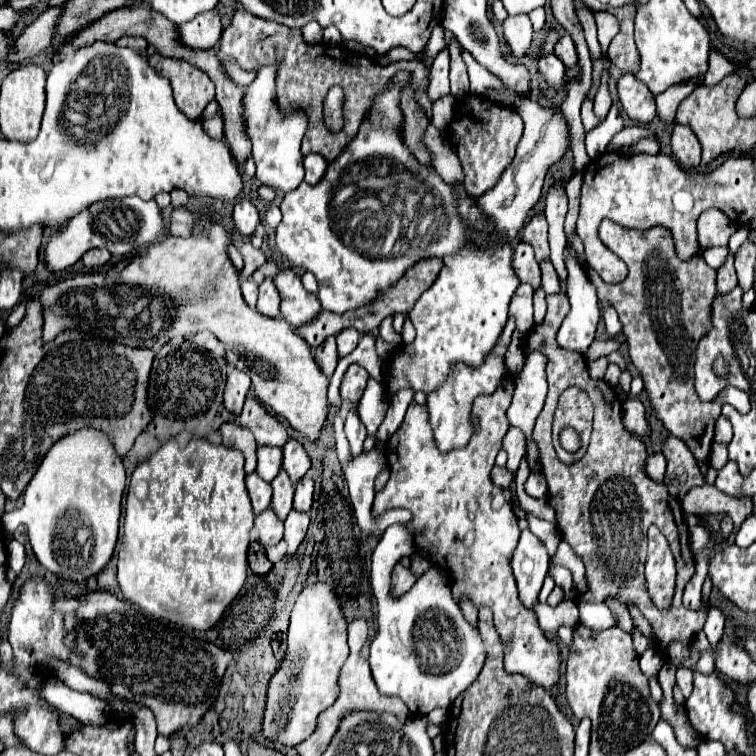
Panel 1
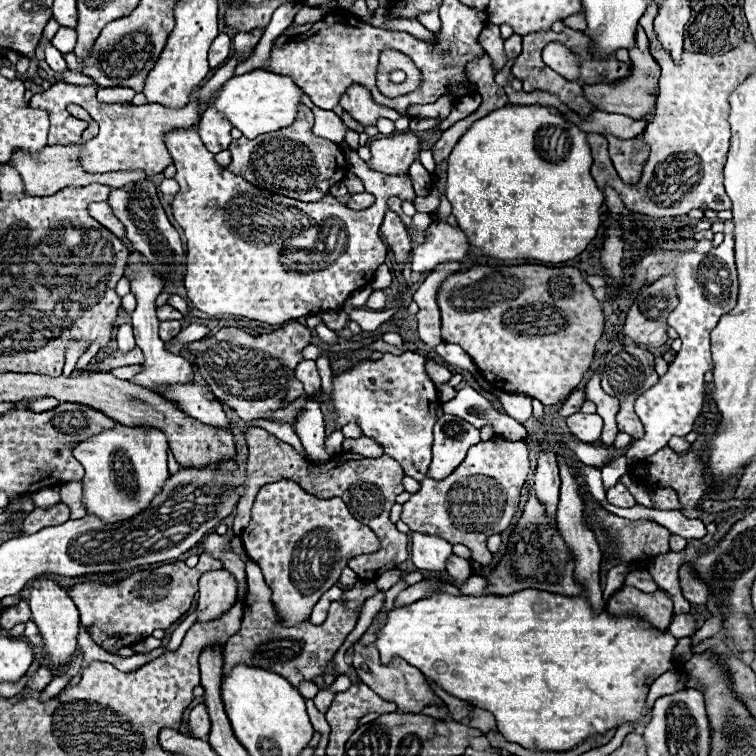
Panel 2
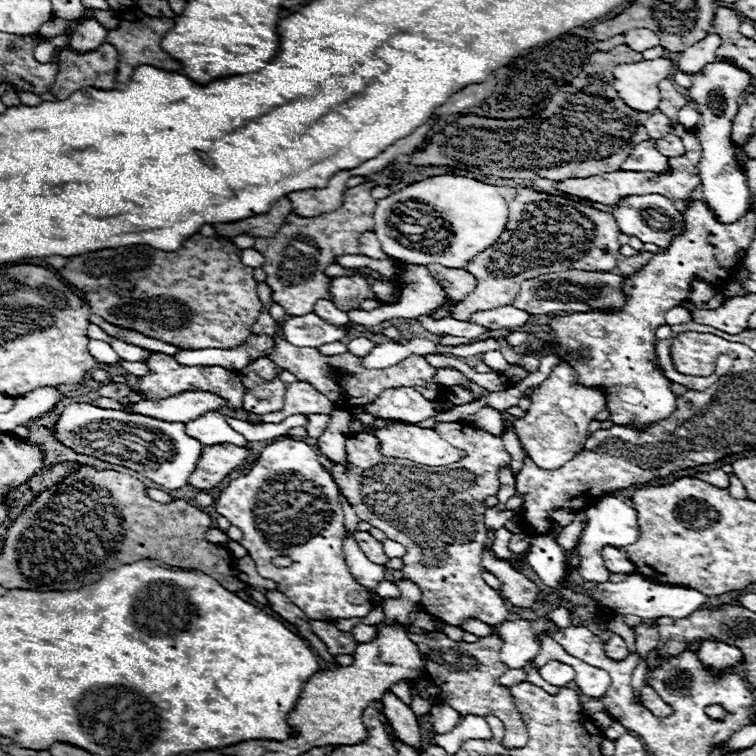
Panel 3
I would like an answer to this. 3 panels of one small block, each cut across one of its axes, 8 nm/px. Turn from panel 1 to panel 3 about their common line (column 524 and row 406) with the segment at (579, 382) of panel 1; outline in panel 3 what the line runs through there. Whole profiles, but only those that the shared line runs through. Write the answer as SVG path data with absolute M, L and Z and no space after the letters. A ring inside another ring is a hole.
M260 282L258 284L258 296L262 300L262 316L258 318L258 322L252 326L252 334L266 334L274 338L274 348L268 354L270 360L274 360L280 368L294 372L294 376L298 376L298 380L312 384L318 392L322 392L330 402L334 402L334 406L338 408L352 408L352 406L360 406L360 404L368 404L372 402L380 392L384 392L386 388L398 388L398 386L410 386L414 390L418 390L426 400L444 400L448 388L442 384L436 384L432 378L436 374L436 370L422 358L422 356L408 356L406 360L402 360L396 366L384 368L384 370L368 370L360 364L360 358L346 352L346 354L338 354L338 356L322 356L316 348L296 348L290 342L286 342L284 338L278 336L278 324L274 322L274 318L268 314L268 308L272 304L272 290Z

